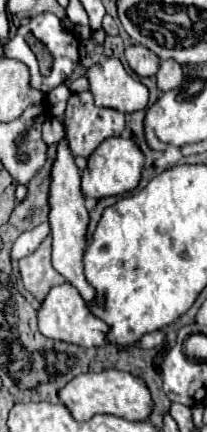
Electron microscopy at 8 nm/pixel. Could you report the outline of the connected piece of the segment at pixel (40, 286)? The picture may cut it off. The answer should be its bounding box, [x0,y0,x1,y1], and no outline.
[19,237,65,301]

